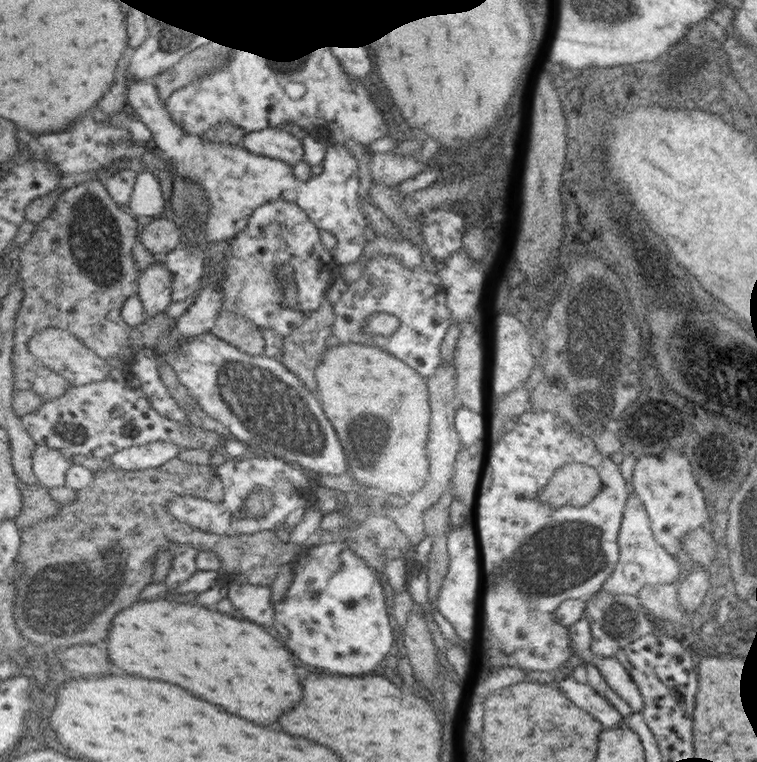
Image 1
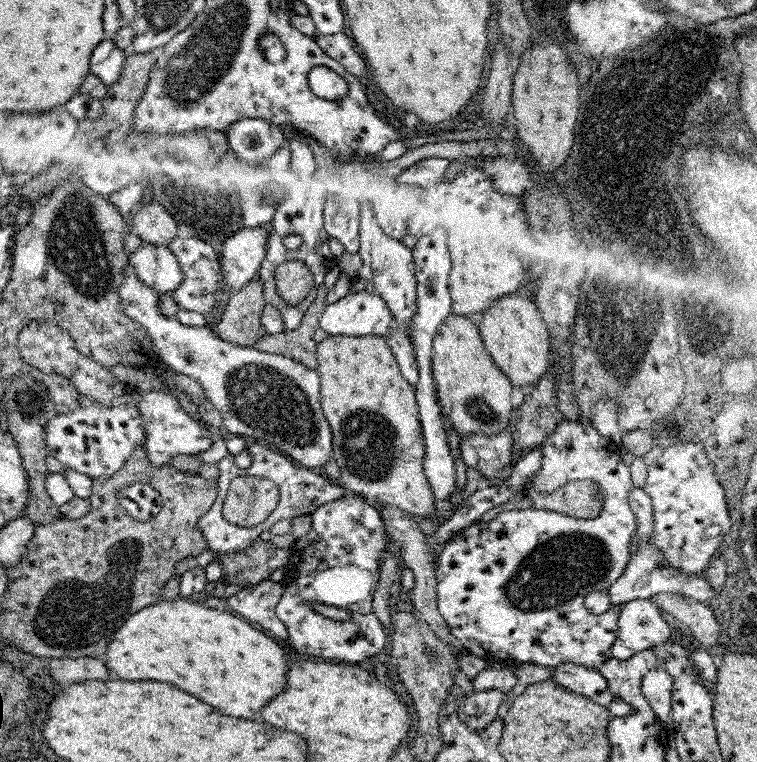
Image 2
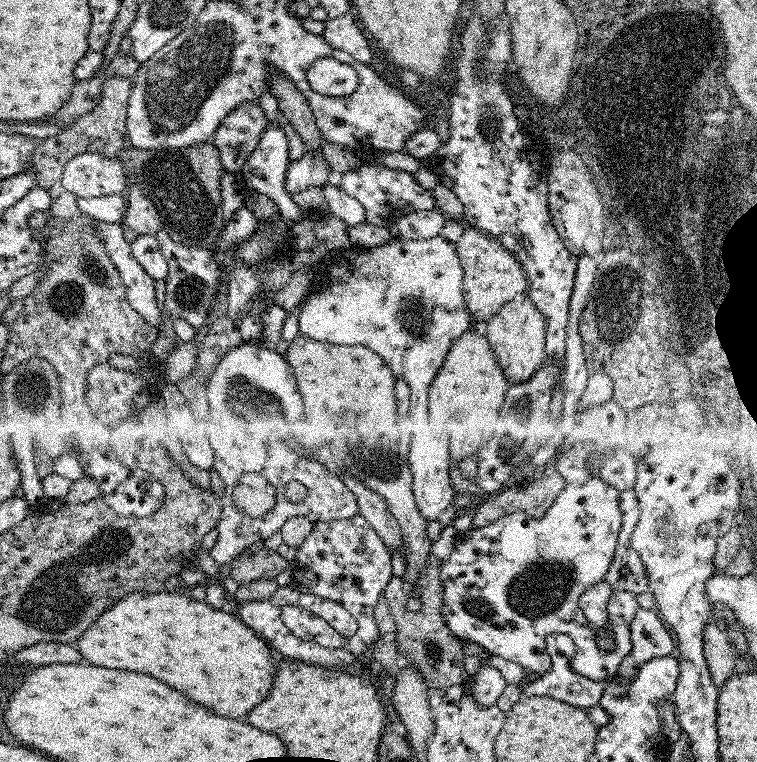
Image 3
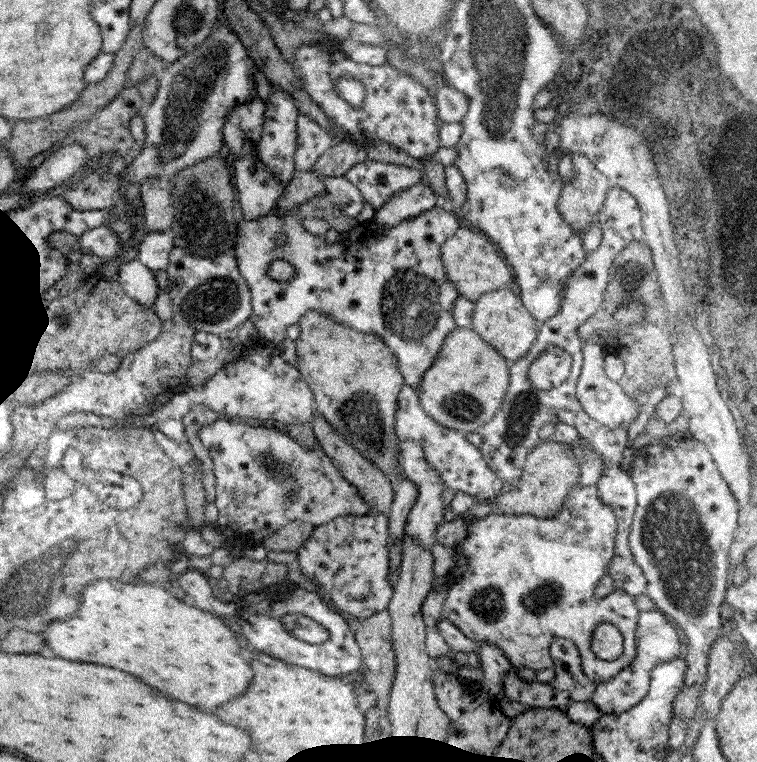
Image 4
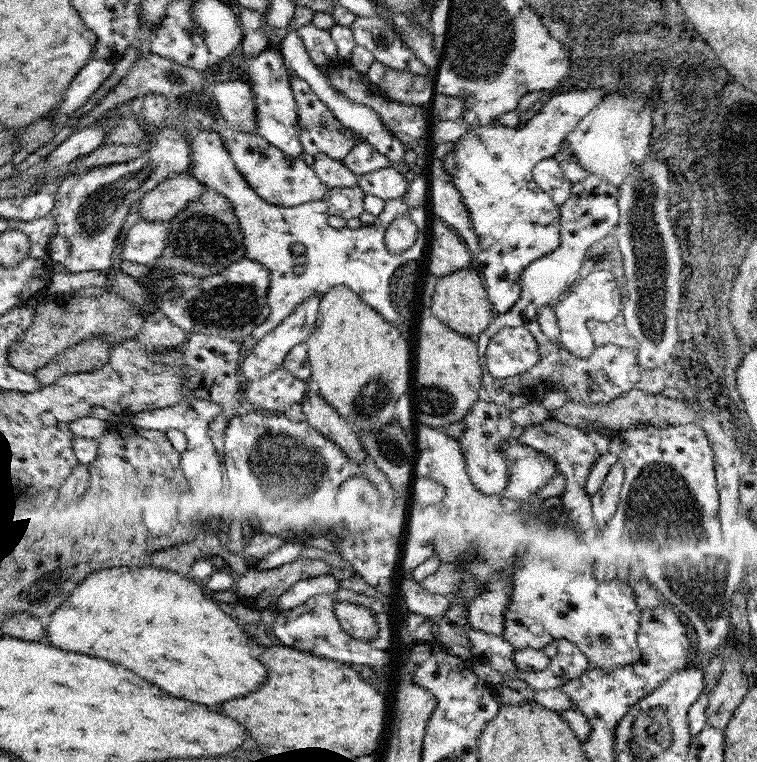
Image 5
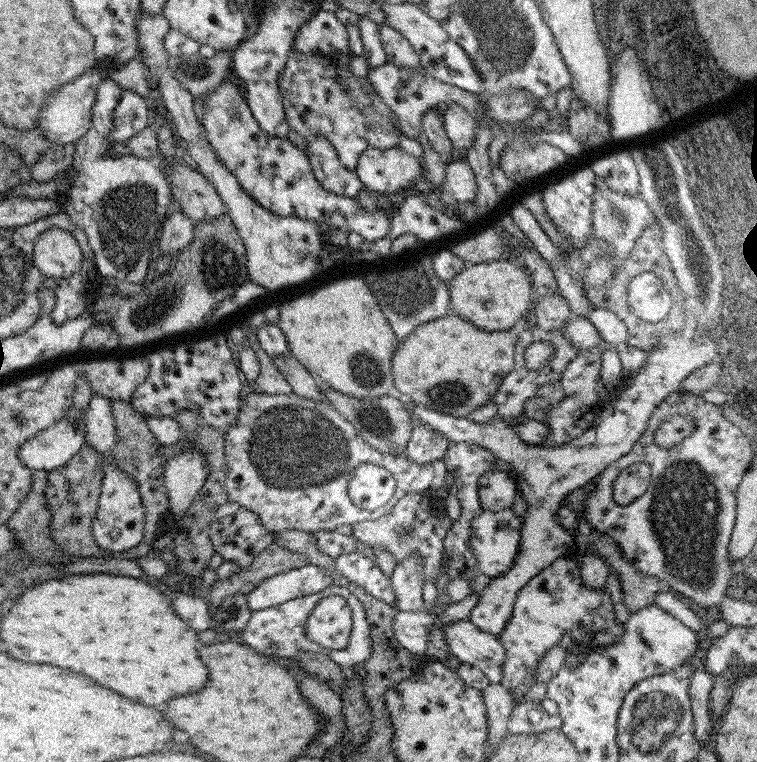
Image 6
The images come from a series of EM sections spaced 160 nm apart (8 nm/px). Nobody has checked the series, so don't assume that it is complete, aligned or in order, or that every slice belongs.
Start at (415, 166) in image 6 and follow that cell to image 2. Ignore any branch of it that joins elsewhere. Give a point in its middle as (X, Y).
(304, 212)

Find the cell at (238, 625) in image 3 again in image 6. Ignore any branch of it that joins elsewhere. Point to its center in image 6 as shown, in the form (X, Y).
(121, 632)

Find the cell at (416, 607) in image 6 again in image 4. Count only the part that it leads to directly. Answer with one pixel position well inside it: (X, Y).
(428, 513)

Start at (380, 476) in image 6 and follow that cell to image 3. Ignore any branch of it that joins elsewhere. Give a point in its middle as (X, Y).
(349, 562)

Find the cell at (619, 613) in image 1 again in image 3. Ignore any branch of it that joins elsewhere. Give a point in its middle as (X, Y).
(650, 639)

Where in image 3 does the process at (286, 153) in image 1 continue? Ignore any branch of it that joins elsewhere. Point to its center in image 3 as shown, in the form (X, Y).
(239, 136)

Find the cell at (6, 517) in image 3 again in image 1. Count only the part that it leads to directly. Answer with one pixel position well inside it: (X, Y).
(0, 547)

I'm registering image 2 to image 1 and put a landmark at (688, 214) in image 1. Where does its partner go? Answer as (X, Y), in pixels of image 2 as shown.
(698, 220)

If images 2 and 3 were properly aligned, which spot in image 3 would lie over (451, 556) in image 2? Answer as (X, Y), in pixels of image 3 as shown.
(441, 559)

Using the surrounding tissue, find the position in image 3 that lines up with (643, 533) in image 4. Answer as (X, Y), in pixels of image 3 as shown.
(640, 529)

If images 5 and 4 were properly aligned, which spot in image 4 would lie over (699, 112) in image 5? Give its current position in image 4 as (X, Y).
(698, 105)

